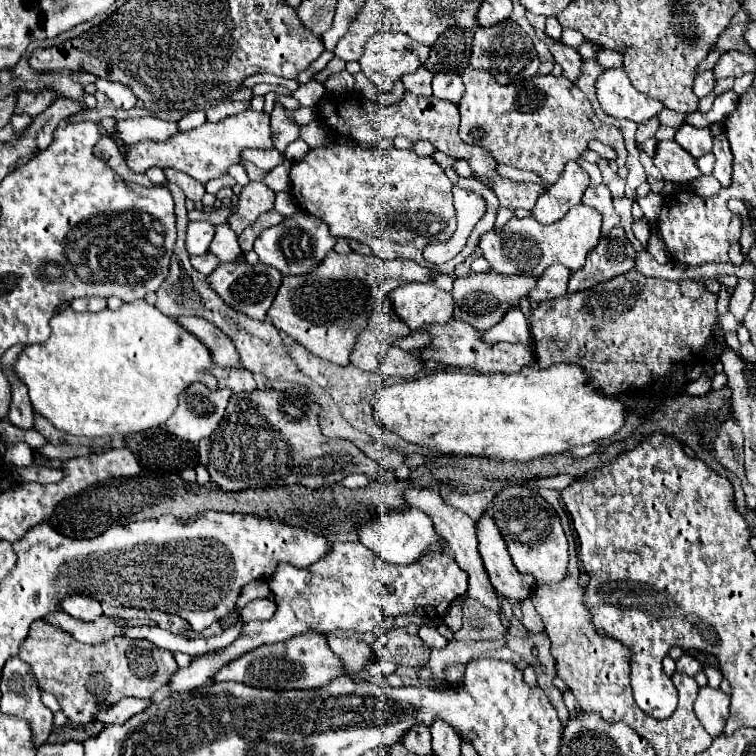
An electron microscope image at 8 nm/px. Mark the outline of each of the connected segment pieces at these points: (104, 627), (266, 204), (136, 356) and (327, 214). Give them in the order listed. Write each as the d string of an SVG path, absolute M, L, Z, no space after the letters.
M55 612L55 614L47 616L45 620L55 626L61 626L75 640L87 642L87 644L101 644L115 636L123 636L125 628L131 628L131 626L155 625L150 619L129 619L119 622L117 618L107 616L107 614L103 614L99 620L93 620L93 622L81 622L81 620L73 620L65 612Z
M249 182L247 186L243 186L243 190L239 194L237 212L233 216L229 216L229 226L237 234L241 234L249 224L255 222L257 216L273 210L273 202L275 202L275 194L267 184Z
M147 300L123 304L115 312L109 308L97 314L81 314L71 308L57 312L51 318L51 336L43 344L27 346L13 368L19 380L27 384L35 412L51 420L63 432L87 438L131 434L159 426L175 412L179 392L189 384L203 382L207 388L213 388L213 392L217 388L217 380L211 374L211 350Z
M329 144L309 150L309 154L291 166L291 194L309 214L321 218L333 238L351 238L371 246L373 254L385 260L407 258L427 266L423 250L433 242L447 242L455 234L453 184L431 156L417 156L413 150L379 150L379 148L345 148Z

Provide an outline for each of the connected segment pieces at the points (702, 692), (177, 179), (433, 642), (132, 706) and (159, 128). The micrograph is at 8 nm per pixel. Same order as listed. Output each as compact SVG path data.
M711 686L699 688L695 700L695 714L703 728L713 738L717 738L723 732L725 722L729 718L729 696L723 690L715 690Z
M171 168L165 170L165 178L167 178L167 182L177 184L177 186L185 192L185 196L187 196L189 200L193 200L195 204L201 202L203 194L205 194L205 186L203 186L201 182L189 178L187 174L183 174L183 172L179 172L179 170L171 170Z
M421 626L419 628L419 638L429 646L429 648L445 648L447 640L433 628L433 626Z
M123 698L117 704L113 704L109 710L99 712L97 720L103 724L125 724L131 716L143 712L149 708L153 702L151 700L135 700L135 698Z
M155 116L135 118L135 120L122 120L117 122L119 138L127 144L141 142L141 140L169 140L171 136L177 136L181 130L175 122L165 122Z

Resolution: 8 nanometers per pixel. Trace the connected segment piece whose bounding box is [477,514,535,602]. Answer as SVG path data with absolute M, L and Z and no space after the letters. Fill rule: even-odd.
M483 514L477 520L477 538L485 570L497 594L509 598L511 602L525 600L531 594L535 580L527 574L517 572L507 552L507 544L489 514Z

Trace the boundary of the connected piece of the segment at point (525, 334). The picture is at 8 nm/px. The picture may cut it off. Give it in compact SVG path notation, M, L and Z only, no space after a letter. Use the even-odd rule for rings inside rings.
M519 308L507 312L507 316L495 324L495 328L483 332L485 342L511 342L511 344L525 344L527 348L533 346L533 336L529 332L529 324L525 314Z

